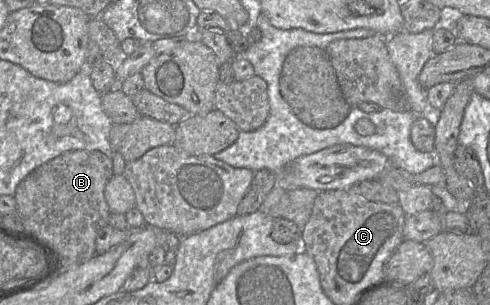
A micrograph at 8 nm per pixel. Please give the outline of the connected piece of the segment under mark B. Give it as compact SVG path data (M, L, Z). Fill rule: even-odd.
M76 150L66 152L31 172L16 188L16 212L23 221L25 231L43 241L49 248L57 278L66 269L74 268L96 256L96 237L100 229L109 224L110 209L104 190L114 175L113 159L99 151Z

